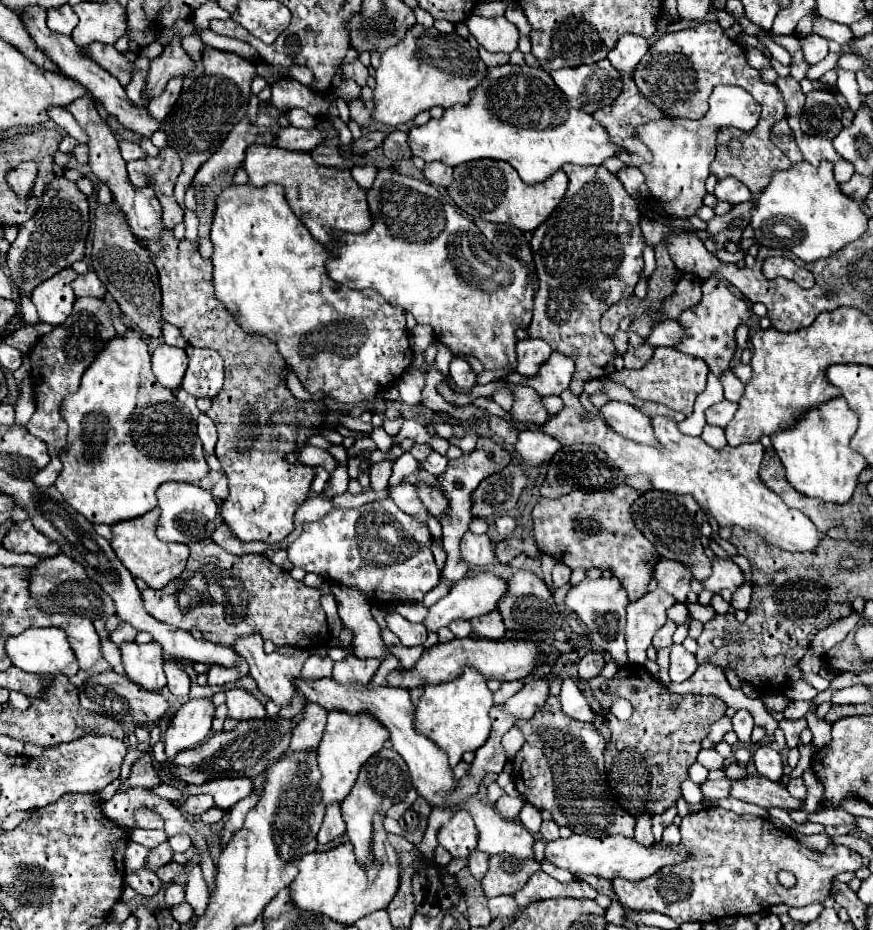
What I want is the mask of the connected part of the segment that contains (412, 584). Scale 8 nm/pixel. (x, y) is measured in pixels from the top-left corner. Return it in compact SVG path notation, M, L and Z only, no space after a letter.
M390 498L376 500L372 504L360 506L360 508L332 508L326 516L304 522L302 534L288 544L286 548L288 558L294 566L314 572L322 576L328 582L358 588L370 602L420 602L426 592L438 586L440 582L440 570L434 564L432 556L432 536L426 524L414 520L412 516L406 516Z

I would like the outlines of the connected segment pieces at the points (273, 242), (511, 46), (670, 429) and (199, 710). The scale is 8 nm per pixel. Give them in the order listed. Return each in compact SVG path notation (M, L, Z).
M226 186L216 198L210 240L214 244L212 264L216 298L226 306L244 332L266 336L278 346L286 366L310 394L322 392L336 402L358 404L374 398L378 390L396 382L410 366L410 344L402 310L386 304L378 292L350 290L328 278L324 262L330 258L330 250L324 244L318 244L294 216L282 186Z
M470 16L464 22L476 42L486 48L488 52L514 52L518 48L520 32L518 28L502 18L484 18L484 16Z
M570 390L562 392L562 400L564 408L548 418L542 426L538 426L540 432L554 436L562 446L594 444L602 448L612 464L626 476L646 474L654 490L692 494L694 500L718 522L720 528L736 526L746 532L756 532L768 544L774 544L788 552L810 552L820 544L822 536L814 522L802 512L786 506L786 502L776 492L762 484L760 466L764 448L760 442L742 444L736 448L724 446L722 450L714 450L700 436L682 434L676 428L676 420L668 416L654 416L652 428L660 446L644 446L612 432L612 428L606 426L600 416L586 412L578 396L574 396Z
M208 698L186 702L176 712L176 716L172 718L170 726L164 732L166 756L172 758L182 750L202 744L212 728L214 710L216 708L212 706L212 702Z

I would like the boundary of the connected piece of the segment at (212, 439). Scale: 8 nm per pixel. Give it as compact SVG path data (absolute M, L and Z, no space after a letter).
M200 414L200 418L198 418L196 422L198 422L198 436L200 436L200 440L202 440L204 452L206 452L206 454L212 454L212 452L214 452L214 446L216 446L216 440L218 440L216 424L214 424L214 420L210 420L206 414Z

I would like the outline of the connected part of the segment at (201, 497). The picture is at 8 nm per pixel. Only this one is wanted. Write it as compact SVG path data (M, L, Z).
M164 482L158 488L158 508L160 508L160 524L156 528L156 534L160 540L166 542L202 542L212 536L218 520L218 500L212 496L212 492L188 484L188 482Z

